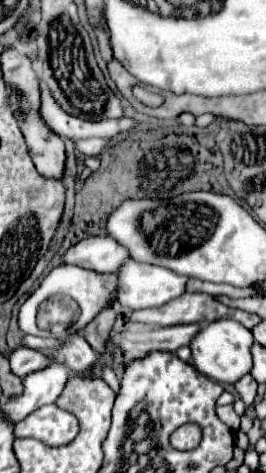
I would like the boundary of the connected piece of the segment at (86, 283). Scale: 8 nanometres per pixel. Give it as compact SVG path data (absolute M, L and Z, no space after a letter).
M60 265L60 267L54 267L46 277L44 281L40 283L40 287L24 301L24 305L20 307L20 315L18 315L18 325L24 333L30 333L30 335L40 335L40 337L46 337L46 331L40 331L36 327L36 309L42 301L48 299L48 295L68 295L72 297L78 305L80 305L80 319L76 321L74 329L76 331L82 331L100 311L112 307L112 303L116 301L116 295L118 295L118 275L104 275L104 273L96 273L96 271L90 271L90 269L82 269L82 267L74 267L74 265Z

